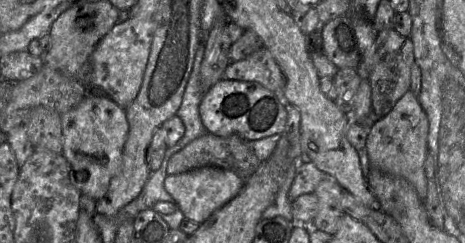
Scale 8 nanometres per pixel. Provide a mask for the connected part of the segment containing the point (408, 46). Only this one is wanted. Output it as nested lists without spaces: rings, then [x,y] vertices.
[[[393,29],[378,31],[373,45],[362,55],[367,66],[371,86],[372,111],[378,117],[386,116],[397,101],[410,90],[411,68],[415,63],[413,43],[409,37]]]

